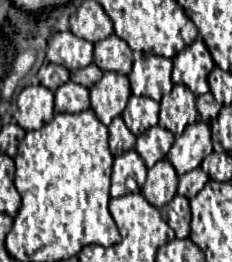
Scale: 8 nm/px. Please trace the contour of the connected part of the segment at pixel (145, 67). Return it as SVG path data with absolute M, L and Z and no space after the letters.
M153 54L138 55L128 75L132 94L160 102L163 95L169 94L173 88L172 67L171 59Z

